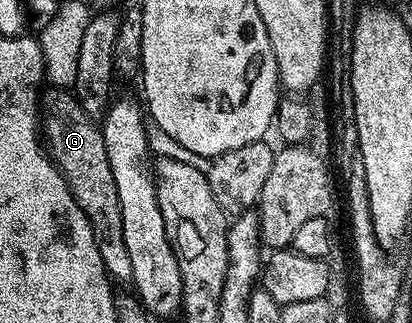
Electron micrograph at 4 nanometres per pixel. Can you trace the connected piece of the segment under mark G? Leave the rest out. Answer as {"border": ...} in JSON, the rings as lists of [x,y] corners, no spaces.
{"border":[[[52,91],[42,101],[42,141],[48,150],[48,156],[56,162],[60,174],[66,179],[78,207],[90,219],[94,231],[94,243],[98,243],[98,255],[102,255],[102,263],[106,267],[113,282],[125,283],[132,280],[130,254],[126,251],[126,231],[122,229],[122,206],[118,203],[118,187],[114,187],[114,171],[110,171],[110,159],[106,155],[106,143],[101,126],[86,111],[82,111],[79,101],[68,91]]]}

